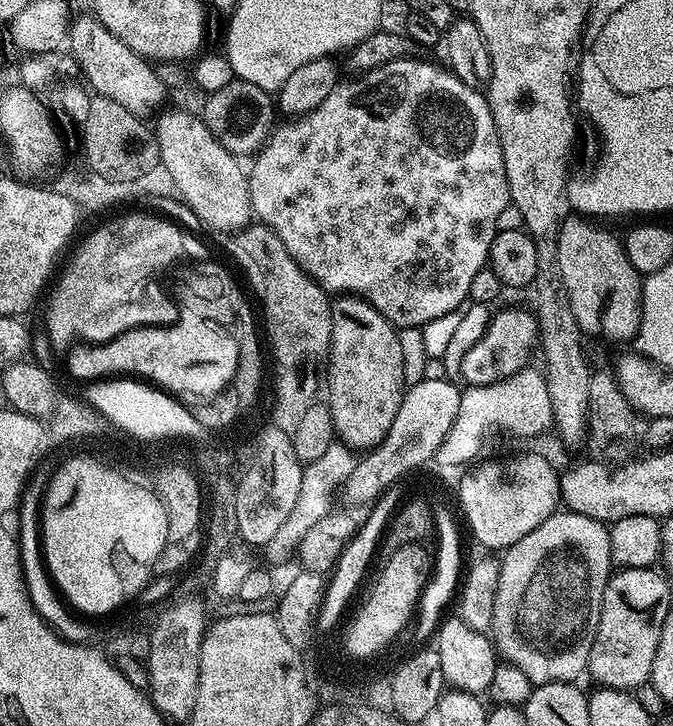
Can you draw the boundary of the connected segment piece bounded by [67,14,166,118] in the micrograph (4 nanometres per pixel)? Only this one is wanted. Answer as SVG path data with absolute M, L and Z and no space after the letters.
M95 15L80 16L77 20L75 17L71 21L67 47L72 48L72 56L95 95L114 98L118 106L126 106L126 110L138 117L147 117L152 104L166 96L166 89L162 82L158 82L152 64L134 50L130 50L126 42L114 38L114 34L110 34L110 30L106 30L106 26L102 26L102 22Z

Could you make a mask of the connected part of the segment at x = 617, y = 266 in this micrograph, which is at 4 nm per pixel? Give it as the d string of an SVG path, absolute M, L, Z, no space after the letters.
M584 214L565 215L558 234L558 263L562 270L562 280L570 298L578 326L589 337L605 336L608 340L628 340L635 337L640 328L640 299L642 298L642 273L630 266L626 250L619 235L607 232L603 223Z

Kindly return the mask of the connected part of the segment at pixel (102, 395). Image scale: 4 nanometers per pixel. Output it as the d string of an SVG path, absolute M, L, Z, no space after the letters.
M116 376L91 381L82 393L89 406L101 413L121 433L130 430L138 436L166 436L166 434L192 434L204 440L206 430L201 422L183 405L181 399L145 381L136 378Z

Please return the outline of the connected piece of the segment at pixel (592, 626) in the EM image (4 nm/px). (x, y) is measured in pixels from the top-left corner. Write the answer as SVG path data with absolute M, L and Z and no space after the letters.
M557 510L552 513L550 518L546 518L530 534L526 534L518 542L503 549L502 559L500 560L500 574L498 576L498 594L494 596L494 618L492 619L491 631L496 632L494 644L498 649L499 655L505 661L516 664L528 675L533 686L541 684L563 684L565 682L579 681L579 676L585 675L588 659L590 658L590 646L594 646L594 634L598 630L600 621L600 611L602 610L602 598L608 585L610 575L610 553L612 542L610 539L610 528L605 521L595 520L589 516L583 516L577 512L567 510Z

